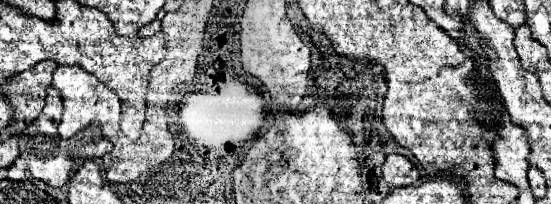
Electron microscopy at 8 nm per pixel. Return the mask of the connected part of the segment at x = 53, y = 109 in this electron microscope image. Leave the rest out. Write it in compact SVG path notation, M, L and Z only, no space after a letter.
M48 86L46 92L48 92L44 98L46 104L44 104L42 112L20 134L20 156L28 162L28 170L36 180L42 180L50 186L60 188L60 186L68 184L74 168L80 166L82 160L92 158L92 156L104 156L106 152L112 150L112 142L108 138L104 138L104 134L100 132L100 126L90 126L84 132L78 132L76 136L72 136L68 140L60 138L58 136L58 124L62 118L62 96L52 86Z

